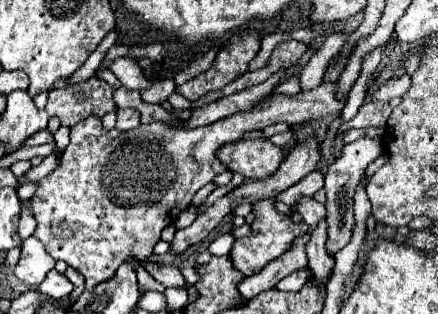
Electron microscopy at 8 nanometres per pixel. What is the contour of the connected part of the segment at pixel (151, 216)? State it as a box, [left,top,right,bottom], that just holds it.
[30,83,346,289]

